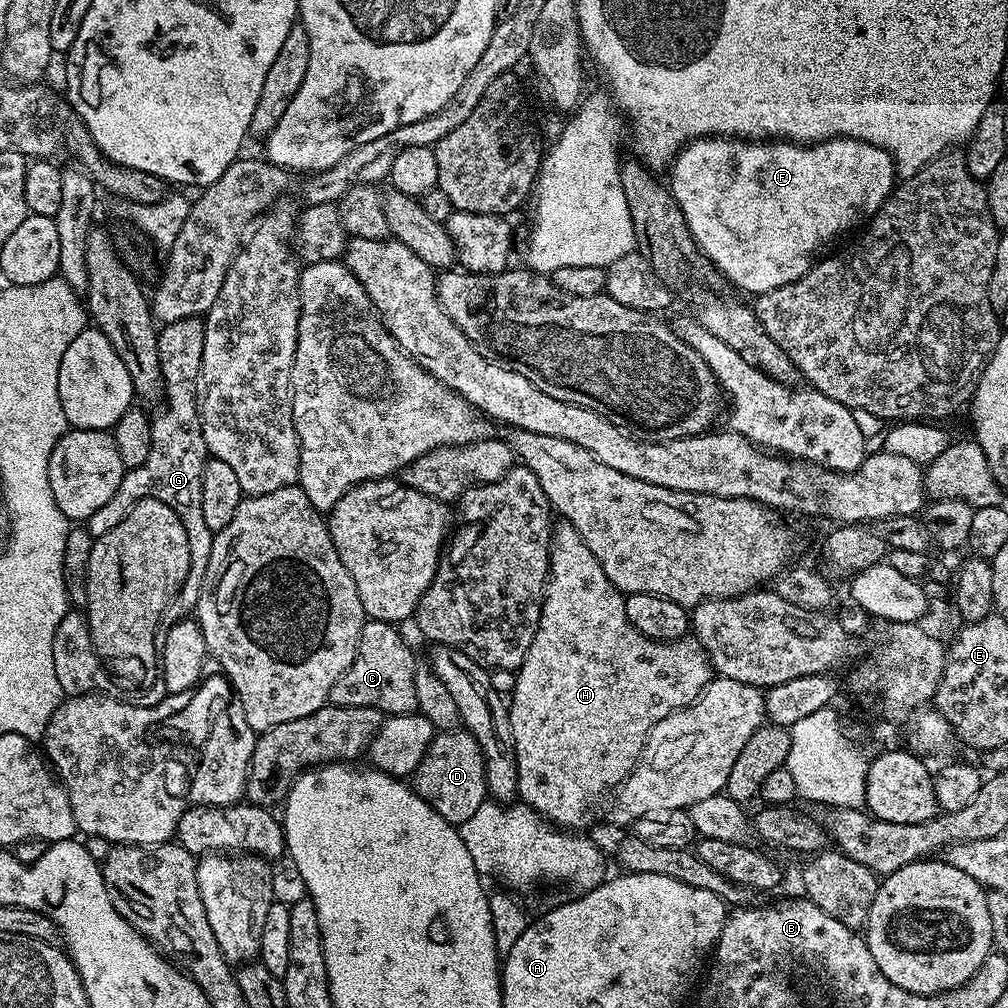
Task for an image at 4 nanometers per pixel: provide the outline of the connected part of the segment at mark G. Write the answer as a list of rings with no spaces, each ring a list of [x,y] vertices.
[[[199,316],[182,318],[178,322],[165,324],[158,332],[158,358],[160,359],[160,379],[162,381],[162,405],[164,409],[152,416],[150,426],[150,454],[142,466],[127,469],[110,502],[98,510],[86,522],[89,532],[99,534],[114,530],[122,518],[140,500],[149,496],[155,500],[166,502],[178,518],[182,518],[182,526],[186,526],[186,538],[190,542],[190,570],[186,574],[186,582],[178,590],[175,603],[180,604],[179,615],[184,618],[191,617],[198,606],[198,598],[202,594],[202,578],[206,578],[206,566],[210,562],[210,550],[212,549],[213,532],[210,526],[206,526],[206,517],[202,515],[202,474],[208,465],[209,454],[206,446],[206,438],[202,434],[202,422],[200,421],[200,401],[198,399],[198,381],[202,370],[202,342],[204,341],[204,322]]]

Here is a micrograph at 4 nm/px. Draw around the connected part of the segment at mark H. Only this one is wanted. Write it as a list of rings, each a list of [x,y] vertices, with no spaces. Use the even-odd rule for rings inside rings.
[[[561,519],[552,530],[552,543],[548,557],[548,584],[544,587],[544,605],[538,622],[538,630],[534,634],[534,642],[530,642],[530,650],[526,650],[526,658],[522,662],[522,666],[514,673],[516,684],[510,690],[510,699],[507,701],[510,730],[516,751],[516,765],[518,766],[516,790],[519,799],[557,828],[565,830],[587,829],[584,827],[596,816],[595,804],[608,791],[609,795],[613,790],[619,788],[621,782],[636,768],[642,750],[648,741],[648,735],[654,730],[654,726],[658,726],[658,722],[662,722],[662,718],[674,714],[679,708],[684,708],[695,702],[713,671],[703,646],[695,638],[665,642],[651,640],[650,637],[641,634],[632,625],[630,618],[626,618],[624,598],[625,593],[619,592],[610,582],[610,578],[606,578],[606,570],[602,570],[598,558],[594,558],[594,554],[590,554],[590,546],[586,546],[586,542],[582,542],[582,534],[578,534],[578,530],[574,530],[574,526],[569,520]]]

